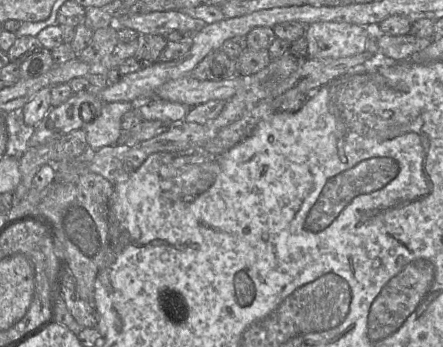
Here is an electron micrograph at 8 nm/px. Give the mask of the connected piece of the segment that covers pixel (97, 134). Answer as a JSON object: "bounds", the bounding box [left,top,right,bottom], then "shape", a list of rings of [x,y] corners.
{"bounds":[82,102,133,152],"shape":[[[110,102],[93,122],[86,123],[82,128],[86,132],[89,151],[96,152],[103,147],[116,145],[123,133],[122,117],[133,108],[133,102]]]}

